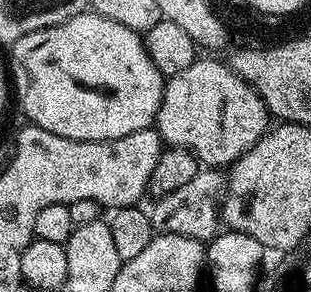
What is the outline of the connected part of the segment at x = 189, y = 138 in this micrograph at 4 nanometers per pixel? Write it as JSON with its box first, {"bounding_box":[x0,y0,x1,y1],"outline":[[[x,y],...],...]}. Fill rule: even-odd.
{"bounding_box":[156,57,272,169],"outline":[[[218,57],[195,58],[184,73],[165,80],[156,120],[156,130],[166,147],[183,147],[210,169],[226,169],[256,141],[272,123],[264,101],[232,68]]]}

